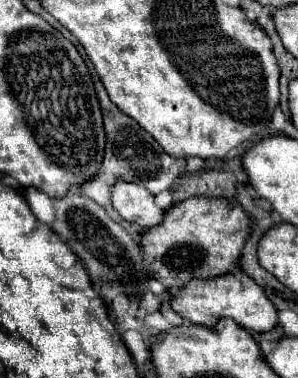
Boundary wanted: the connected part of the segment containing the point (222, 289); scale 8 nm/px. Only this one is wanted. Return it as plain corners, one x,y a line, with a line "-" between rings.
240,269
212,279
192,279
172,297
170,307
190,323
206,327
212,327
220,317
230,317
248,331
270,331
276,325
276,307
264,295
262,287

